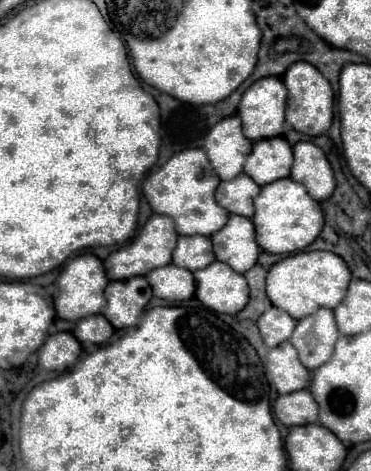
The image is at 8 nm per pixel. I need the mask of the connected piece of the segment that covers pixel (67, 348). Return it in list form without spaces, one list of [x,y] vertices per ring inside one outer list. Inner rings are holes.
[[[54,333],[38,351],[38,365],[46,371],[66,371],[80,357],[80,343],[72,333]]]

